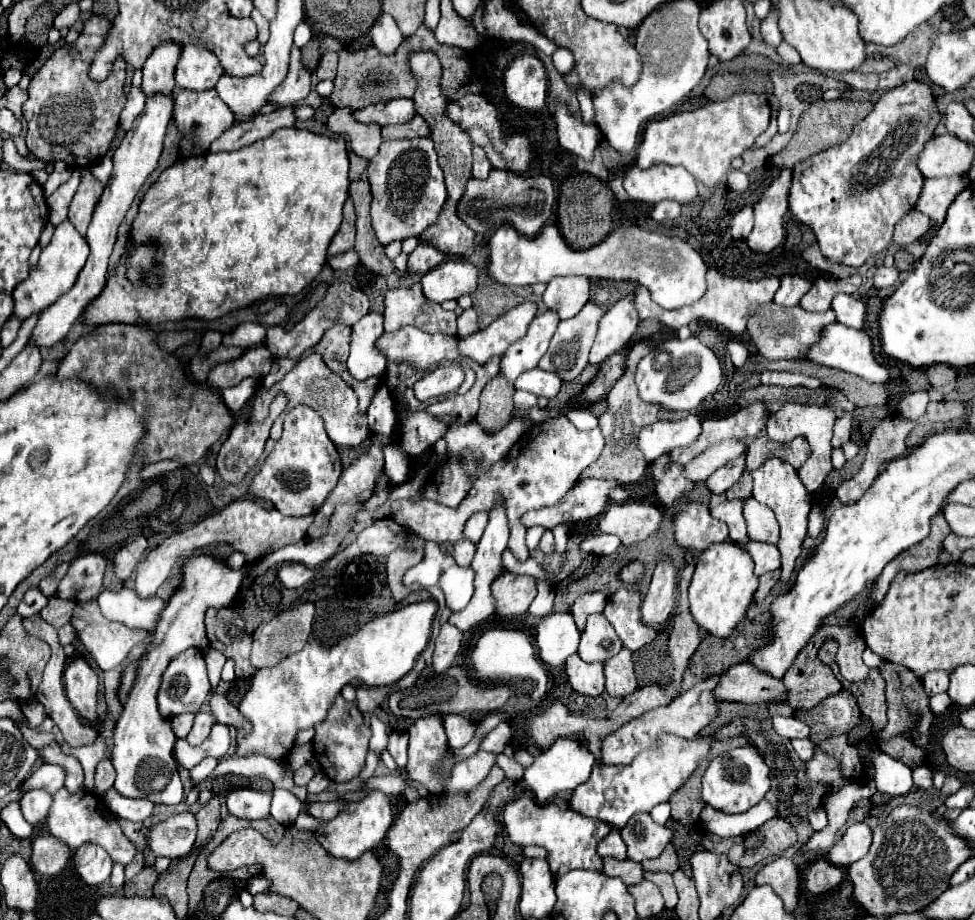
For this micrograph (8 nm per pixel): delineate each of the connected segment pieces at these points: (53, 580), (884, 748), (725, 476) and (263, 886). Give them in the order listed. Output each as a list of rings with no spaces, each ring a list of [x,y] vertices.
[[[56,567],[56,571],[54,571],[52,575],[48,575],[48,577],[44,577],[44,579],[40,581],[40,589],[42,589],[42,593],[46,593],[48,597],[52,597],[52,595],[56,593],[58,581],[60,581],[60,573],[58,573],[58,567]]]
[[[882,661],[880,675],[886,681],[886,703],[888,703],[888,723],[872,733],[874,745],[878,749],[904,765],[916,769],[922,767],[926,757],[930,755],[930,727],[934,723],[934,711],[930,707],[930,697],[922,687],[920,677],[914,675],[914,671],[896,665],[892,661]]]
[[[746,455],[736,457],[734,461],[726,463],[722,469],[714,471],[714,473],[708,477],[706,485],[708,485],[708,489],[710,489],[712,493],[724,493],[726,489],[730,489],[730,487],[740,479],[740,475],[742,475],[744,471],[746,471]]]
[[[256,875],[256,877],[252,877],[250,881],[248,881],[248,887],[246,887],[252,895],[258,895],[258,893],[268,893],[270,891],[270,881],[266,881],[266,877],[260,877],[260,875]]]

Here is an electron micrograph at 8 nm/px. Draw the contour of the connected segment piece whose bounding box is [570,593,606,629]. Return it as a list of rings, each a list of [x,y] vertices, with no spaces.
[[[584,593],[580,599],[574,601],[570,613],[578,625],[578,629],[584,627],[584,621],[592,613],[602,613],[606,605],[606,595],[604,593]]]

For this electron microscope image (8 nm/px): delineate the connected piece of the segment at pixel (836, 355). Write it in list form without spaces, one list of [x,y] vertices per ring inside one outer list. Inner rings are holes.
[[[832,323],[826,327],[822,339],[816,345],[812,345],[812,349],[808,351],[808,359],[814,363],[820,363],[820,365],[826,365],[826,367],[834,367],[834,369],[854,373],[854,375],[870,381],[870,383],[886,383],[890,379],[888,369],[874,359],[870,337],[864,331],[850,329],[842,323]]]

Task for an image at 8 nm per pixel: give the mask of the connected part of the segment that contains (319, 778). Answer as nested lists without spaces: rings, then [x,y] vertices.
[[[320,771],[320,773],[316,773],[316,777],[308,783],[308,787],[306,787],[306,789],[308,789],[308,793],[310,793],[310,795],[318,795],[318,793],[322,793],[328,785],[330,785],[328,777]]]

